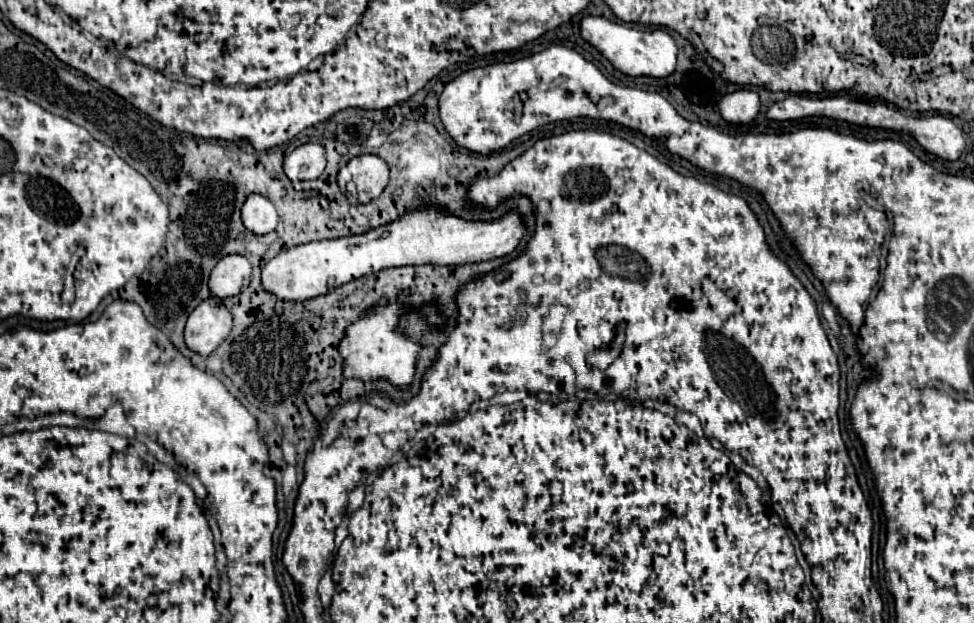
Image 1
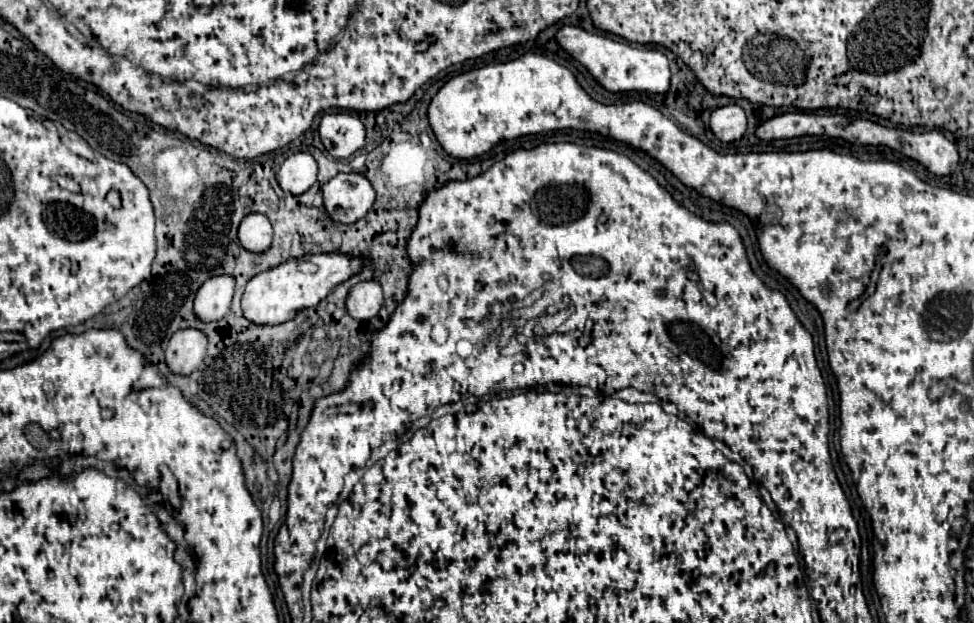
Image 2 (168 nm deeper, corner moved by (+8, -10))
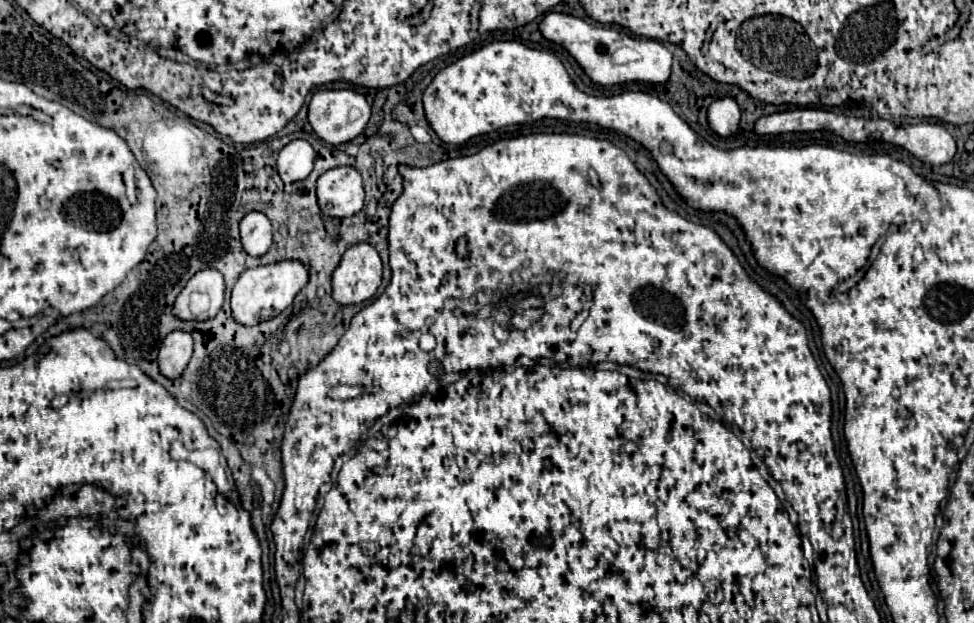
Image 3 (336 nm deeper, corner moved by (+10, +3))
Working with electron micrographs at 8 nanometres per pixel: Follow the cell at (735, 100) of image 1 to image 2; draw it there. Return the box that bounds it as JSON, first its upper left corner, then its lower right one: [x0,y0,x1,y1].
[710,105,746,143]

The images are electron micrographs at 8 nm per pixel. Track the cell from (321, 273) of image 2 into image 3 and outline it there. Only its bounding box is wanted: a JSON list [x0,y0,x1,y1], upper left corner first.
[232,260,310,326]

